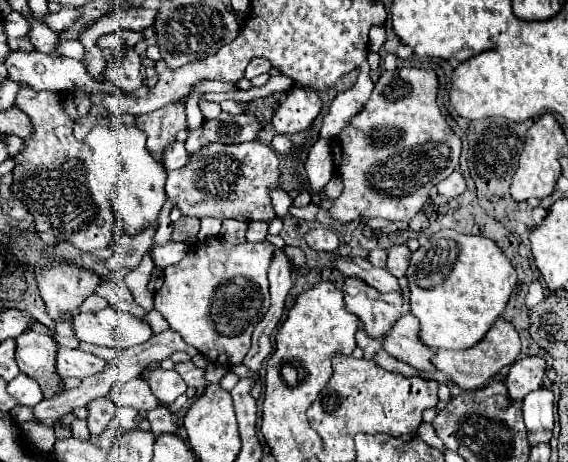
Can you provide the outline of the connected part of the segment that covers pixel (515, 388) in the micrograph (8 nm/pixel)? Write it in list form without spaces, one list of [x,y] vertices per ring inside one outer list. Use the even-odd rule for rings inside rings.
[[[523,357],[515,361],[505,377],[505,385],[509,389],[509,395],[515,401],[521,401],[527,393],[541,387],[545,375],[545,359],[541,357]]]

